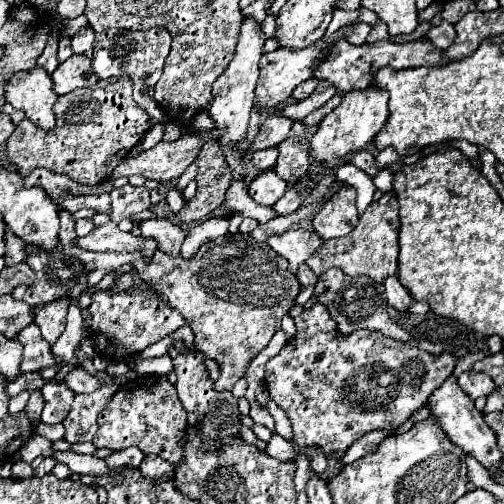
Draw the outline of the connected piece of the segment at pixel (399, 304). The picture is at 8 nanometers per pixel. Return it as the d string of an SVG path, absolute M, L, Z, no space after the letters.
M387 276L387 280L383 280L383 286L385 286L385 292L387 292L389 306L393 306L395 310L405 312L409 308L409 304L413 302L413 298L409 296L407 288L401 286L397 276Z

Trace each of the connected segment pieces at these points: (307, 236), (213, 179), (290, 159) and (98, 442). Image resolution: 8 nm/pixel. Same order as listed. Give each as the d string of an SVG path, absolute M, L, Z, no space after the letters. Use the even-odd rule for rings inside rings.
M285 230L283 234L275 234L267 238L267 244L283 258L289 260L289 272L297 272L299 264L305 262L321 244L317 232L311 230Z
M215 138L203 140L197 162L197 194L179 212L177 220L191 224L207 218L223 200L229 188L231 171Z
M295 122L289 136L277 146L279 158L275 172L289 184L309 170L309 142L305 132L305 126L301 122Z
M141 376L119 390L109 406L99 414L99 430L95 434L93 446L107 450L125 450L137 446L143 454L157 454L159 458L175 464L183 458L183 438L185 438L185 408L175 396L175 386L165 376Z

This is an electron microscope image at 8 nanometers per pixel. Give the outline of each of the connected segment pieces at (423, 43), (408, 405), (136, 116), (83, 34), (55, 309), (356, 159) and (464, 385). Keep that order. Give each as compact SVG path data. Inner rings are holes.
M343 38L343 40L335 40L335 52L331 52L331 56L327 56L327 60L323 60L323 64L319 64L319 68L315 70L315 78L333 82L337 92L349 92L353 88L365 90L371 86L373 72L383 66L391 66L397 70L417 68L417 66L439 66L439 64L449 62L449 60L443 60L443 52L445 50L435 48L427 38L421 38L415 42L405 42L405 44L387 40L387 42L363 44L363 46L353 46Z
M315 304L309 310L305 308L295 318L295 326L295 340L291 344L285 344L281 352L273 356L265 366L265 388L271 400L287 412L293 426L295 442L299 446L319 446L327 454L329 468L319 474L323 482L329 482L343 470L341 456L363 434L369 434L373 430L383 430L391 434L397 432L397 428L427 402L429 394L439 388L445 378L451 376L457 362L457 358L451 354L441 354L439 358L435 358L429 352L395 342L373 330L355 330L351 334L339 336L335 330L335 322L331 320L323 304Z
M121 76L115 80L99 80L95 86L59 96L55 102L57 124L53 130L41 130L27 118L15 128L7 140L11 162L21 176L29 176L33 168L47 168L51 172L67 174L81 184L101 184L151 128L147 112L135 104L131 92L131 80Z
M87 26L87 28L81 28L73 38L71 38L71 46L73 46L73 52L75 54L85 54L87 50L93 48L93 42L95 42L95 32Z
M57 300L57 302L45 304L45 306L33 308L35 324L41 328L41 334L49 344L55 344L57 338L63 334L65 320L67 320L67 310L69 310L67 300Z
M361 150L359 154L355 152L355 154L351 156L351 164L357 166L357 168L361 168L363 172L367 172L371 178L379 174L379 168L375 166L375 158L373 158L367 150Z
M469 370L469 372L463 372L459 378L457 378L461 390L471 398L471 400L477 400L479 396L489 396L497 386L495 382L483 374L483 372L475 372L475 370Z

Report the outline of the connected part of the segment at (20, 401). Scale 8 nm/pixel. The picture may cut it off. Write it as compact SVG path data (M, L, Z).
M21 392L21 394L13 396L11 402L9 402L9 412L11 412L11 414L23 412L23 408L27 406L27 400L29 400L29 392Z

